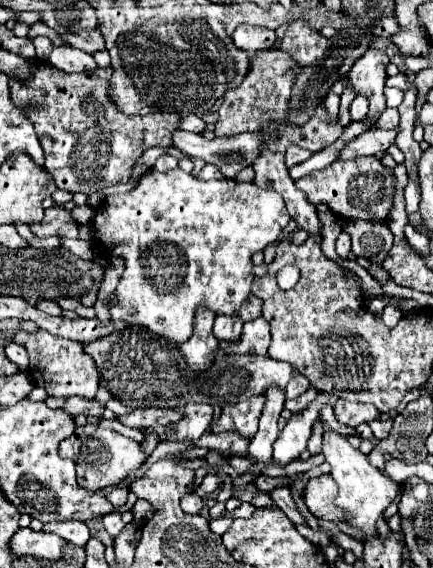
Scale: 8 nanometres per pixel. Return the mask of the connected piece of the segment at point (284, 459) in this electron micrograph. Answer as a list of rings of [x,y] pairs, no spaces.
[[[318,391],[316,399],[302,411],[292,413],[290,421],[286,423],[286,427],[280,431],[276,443],[274,443],[274,463],[276,465],[288,465],[292,459],[296,459],[308,445],[310,433],[312,433],[312,425],[320,415],[320,409],[324,405],[335,405],[338,401],[336,395],[326,395],[322,391]]]

